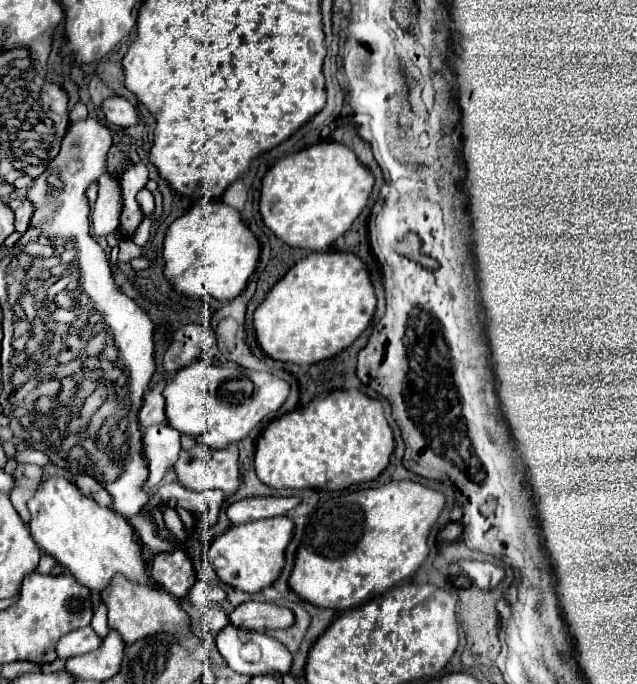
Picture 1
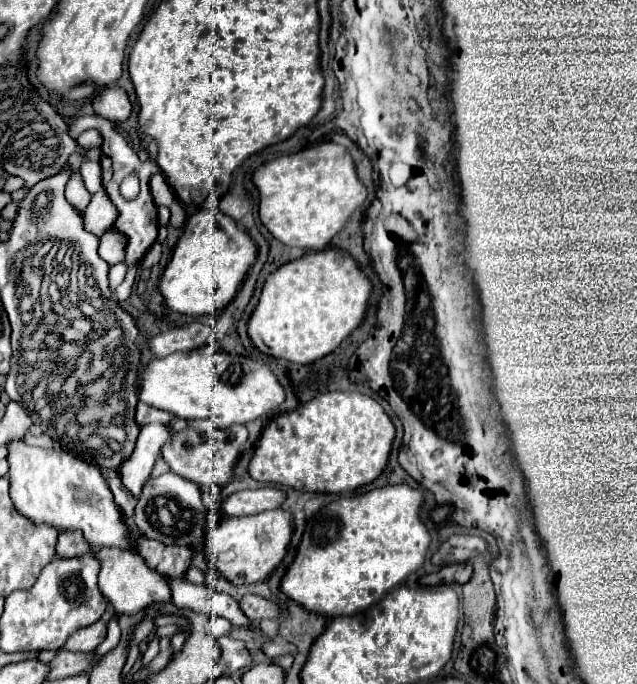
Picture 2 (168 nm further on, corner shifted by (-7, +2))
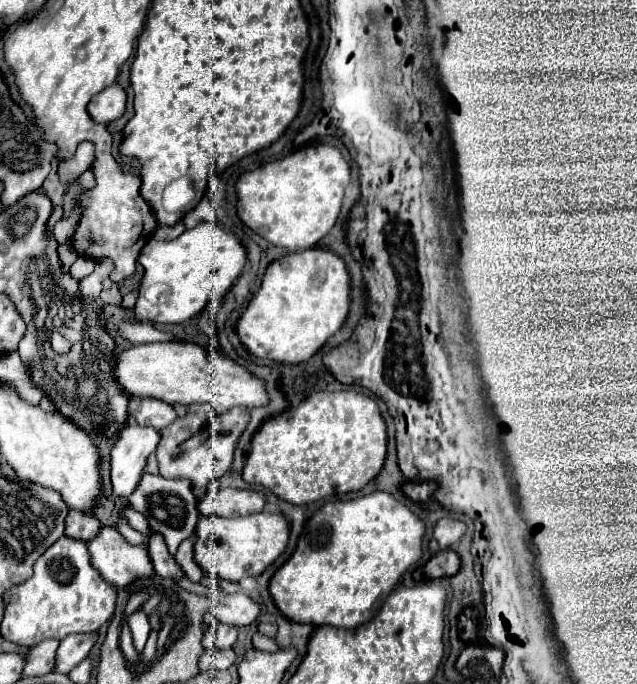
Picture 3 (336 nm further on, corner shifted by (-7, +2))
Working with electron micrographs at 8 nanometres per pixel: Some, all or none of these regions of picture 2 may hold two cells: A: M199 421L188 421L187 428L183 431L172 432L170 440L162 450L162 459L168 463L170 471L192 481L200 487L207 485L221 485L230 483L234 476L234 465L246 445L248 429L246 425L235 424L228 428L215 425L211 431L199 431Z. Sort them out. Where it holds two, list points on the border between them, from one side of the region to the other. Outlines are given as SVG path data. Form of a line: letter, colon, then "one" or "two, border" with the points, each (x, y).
A: one

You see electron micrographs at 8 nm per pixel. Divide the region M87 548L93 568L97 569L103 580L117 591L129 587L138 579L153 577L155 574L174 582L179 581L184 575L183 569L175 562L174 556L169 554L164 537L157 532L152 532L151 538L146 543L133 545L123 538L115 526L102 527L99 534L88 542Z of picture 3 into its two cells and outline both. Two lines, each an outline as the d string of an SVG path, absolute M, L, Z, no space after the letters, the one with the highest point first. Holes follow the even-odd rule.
M115 526L102 527L99 534L88 542L87 548L93 568L97 569L103 580L117 591L129 587L138 579L153 577L156 574L149 558L146 543L140 545L128 543Z
M152 532L152 536L146 542L151 564L155 573L166 580L179 581L184 575L181 566L175 562L174 556L169 554L164 537L157 532Z

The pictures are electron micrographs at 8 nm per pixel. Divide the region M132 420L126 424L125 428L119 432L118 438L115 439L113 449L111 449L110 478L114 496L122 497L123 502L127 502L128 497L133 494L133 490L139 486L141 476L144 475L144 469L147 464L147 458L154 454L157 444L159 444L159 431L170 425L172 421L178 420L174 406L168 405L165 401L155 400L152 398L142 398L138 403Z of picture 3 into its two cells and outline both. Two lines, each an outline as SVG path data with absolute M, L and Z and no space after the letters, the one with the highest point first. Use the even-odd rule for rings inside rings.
M142 398L138 404L131 415L132 421L138 425L154 427L159 432L172 421L178 420L174 406L168 405L165 401Z
M132 420L119 432L110 454L114 496L122 497L123 502L127 502L139 486L147 458L154 454L159 441L159 433L154 427L138 425Z

